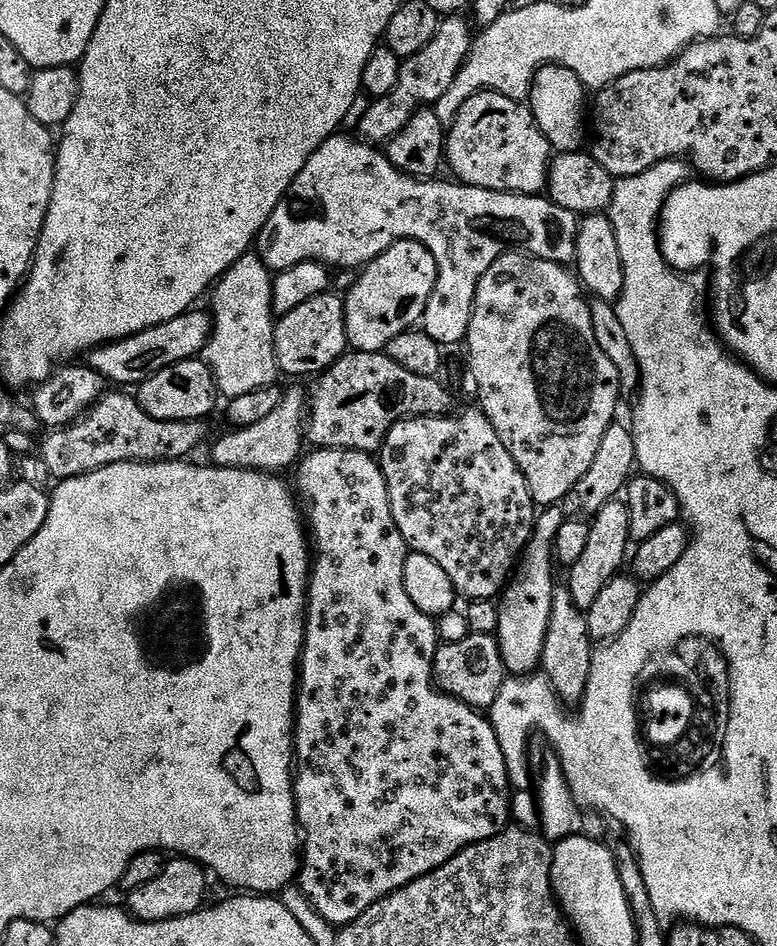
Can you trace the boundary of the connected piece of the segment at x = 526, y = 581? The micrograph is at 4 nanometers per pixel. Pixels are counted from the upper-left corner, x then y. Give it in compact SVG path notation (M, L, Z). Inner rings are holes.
M560 506L545 507L537 515L524 555L520 557L508 587L499 597L500 617L494 636L500 643L502 662L509 673L532 674L540 668L542 642L546 642L546 634L550 631L551 624L548 623L552 620L552 603L556 600L556 584L552 581L554 549L558 530L562 530L565 519Z

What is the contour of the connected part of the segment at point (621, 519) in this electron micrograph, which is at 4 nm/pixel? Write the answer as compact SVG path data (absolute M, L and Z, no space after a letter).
M617 498L606 502L606 506L602 506L602 510L598 510L596 516L591 517L588 524L590 530L590 539L586 545L586 551L578 557L578 562L574 562L574 566L567 569L568 576L568 596L574 603L580 607L580 610L587 610L590 606L594 606L598 593L606 586L606 582L610 582L615 576L621 575L623 566L630 556L630 510L627 503L623 499Z

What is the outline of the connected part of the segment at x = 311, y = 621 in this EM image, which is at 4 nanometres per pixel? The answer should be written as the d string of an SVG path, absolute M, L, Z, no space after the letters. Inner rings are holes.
M321 448L319 450L309 451L307 455L295 465L294 473L295 472L296 484L294 483L294 492L298 497L299 503L302 505L303 511L306 513L306 520L310 525L310 540L314 545L314 559L308 577L308 611L306 613L306 623L304 626L304 649L300 655L300 679L298 681L298 691L296 693L296 715L294 717L294 783L296 786L296 818L302 833L302 859L298 873L298 887L300 891L304 893L304 897L314 906L314 910L318 910L318 914L322 914L322 918L326 918L326 922L330 922L333 926L343 926L350 922L354 922L362 914L366 914L366 910L370 910L370 906L374 906L374 902L384 900L390 894L397 892L402 886L406 886L418 878L422 878L426 874L438 870L438 866L442 866L450 858L457 856L462 849L469 848L470 845L477 844L483 840L494 838L499 832L505 831L510 824L510 821L508 821L508 792L510 793L510 785L508 783L506 762L502 758L502 746L498 746L498 738L492 729L491 719L489 719L487 715L481 714L477 709L472 708L470 705L464 704L463 701L456 700L454 697L448 696L445 692L440 691L434 679L434 662L436 658L436 649L438 647L436 620L431 616L422 614L422 610L418 610L418 606L414 606L414 602L410 602L410 594L406 594L406 558L408 557L410 549L406 541L402 538L402 530L398 530L398 526L394 522L394 514L390 510L390 494L386 490L386 478L380 469L379 459L377 459L371 452Z

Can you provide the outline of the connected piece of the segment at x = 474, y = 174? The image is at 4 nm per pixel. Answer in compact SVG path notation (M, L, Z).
M483 90L473 91L473 96L461 106L456 112L456 121L450 124L446 132L446 164L452 167L452 172L457 181L461 184L469 184L470 186L478 186L486 190L494 190L495 192L513 192L519 196L539 196L547 189L548 186L548 166L552 163L554 149L549 144L548 139L542 134L542 130L538 126L538 122L534 118L531 107L527 103L511 100L497 92L486 92Z

